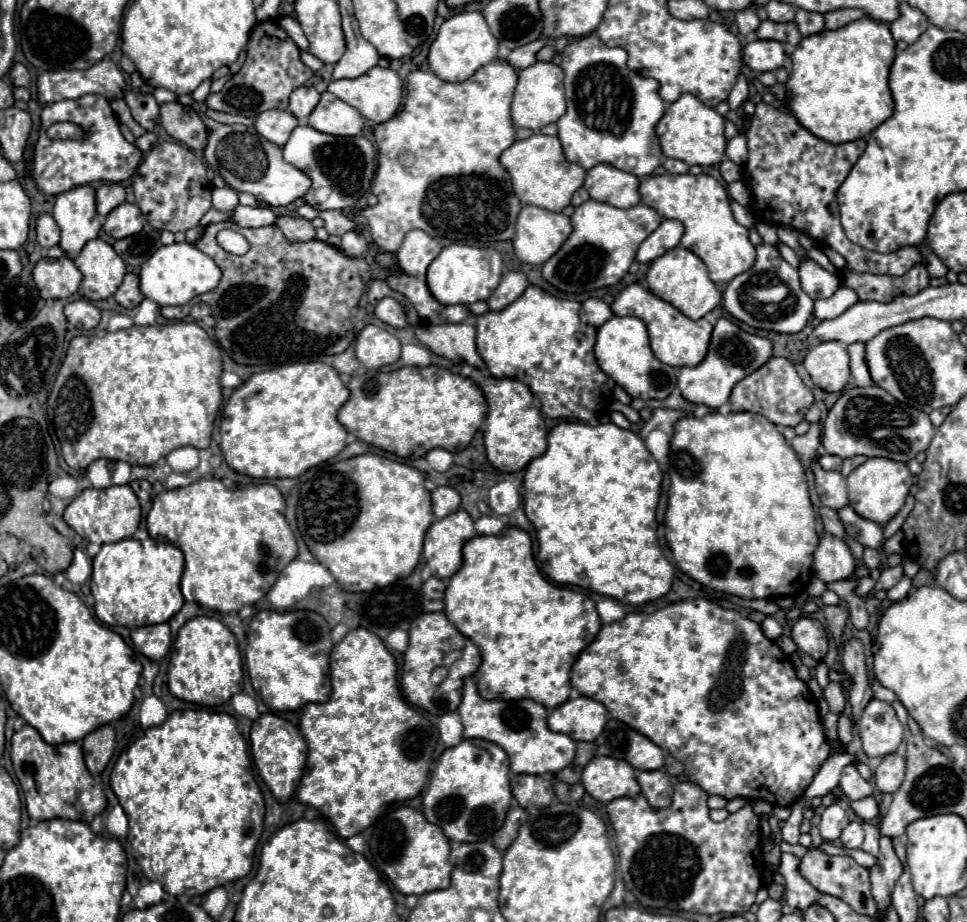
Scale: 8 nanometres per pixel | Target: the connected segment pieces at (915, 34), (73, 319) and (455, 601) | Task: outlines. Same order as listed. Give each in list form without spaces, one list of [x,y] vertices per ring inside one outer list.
[[[908,3],[900,5],[900,19],[890,23],[894,39],[902,39],[906,43],[916,43],[928,27],[930,27],[928,17],[920,9],[910,7]]]
[[[88,299],[72,301],[64,307],[66,321],[78,329],[94,329],[100,321],[100,311]]]
[[[504,527],[498,535],[472,537],[464,545],[462,557],[462,567],[450,577],[446,587],[444,613],[450,623],[480,649],[482,665],[476,671],[478,693],[484,699],[532,699],[548,709],[564,703],[570,695],[572,663],[602,627],[596,603],[584,593],[546,581],[536,567],[530,535],[518,527]]]

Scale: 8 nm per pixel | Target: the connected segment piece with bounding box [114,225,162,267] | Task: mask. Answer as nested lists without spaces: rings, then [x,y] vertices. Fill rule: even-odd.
[[[146,225],[140,233],[118,239],[114,243],[114,251],[124,259],[124,263],[128,263],[132,267],[140,267],[160,247],[162,247],[160,233],[154,231],[150,225]]]

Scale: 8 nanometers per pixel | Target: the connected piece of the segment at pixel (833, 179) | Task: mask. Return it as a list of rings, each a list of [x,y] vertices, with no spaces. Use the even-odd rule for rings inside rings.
[[[766,103],[756,105],[746,137],[750,157],[744,165],[744,183],[752,193],[752,211],[756,219],[780,227],[794,227],[796,231],[810,235],[814,241],[832,247],[848,261],[848,267],[854,273],[900,277],[922,261],[916,247],[906,245],[892,253],[876,253],[852,243],[842,229],[836,191],[864,153],[866,139],[842,145],[826,143],[802,127],[794,115],[778,111]]]

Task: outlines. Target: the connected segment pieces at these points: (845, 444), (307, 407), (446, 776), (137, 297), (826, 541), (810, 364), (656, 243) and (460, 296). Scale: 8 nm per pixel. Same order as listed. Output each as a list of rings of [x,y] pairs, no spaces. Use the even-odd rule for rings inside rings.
[[[854,387],[846,389],[842,397],[830,409],[824,429],[822,445],[830,455],[842,459],[864,455],[864,457],[886,457],[892,461],[908,463],[920,451],[926,451],[934,435],[934,427],[924,411],[908,407],[888,395],[884,389],[872,387]]]
[[[314,361],[314,363],[286,363],[271,369],[254,373],[244,381],[228,399],[222,409],[220,421],[220,449],[228,467],[238,473],[256,479],[276,479],[276,477],[300,477],[310,467],[316,467],[332,457],[336,457],[346,447],[348,431],[338,423],[336,413],[348,401],[350,391],[340,381],[334,367]]]
[[[464,739],[460,745],[450,747],[440,755],[430,773],[422,813],[430,823],[436,823],[450,841],[490,841],[492,833],[502,827],[512,801],[508,773],[508,757],[502,747],[484,739]]]
[[[126,273],[122,285],[114,293],[114,299],[126,309],[134,309],[144,299],[144,295],[140,291],[140,279],[136,273]]]
[[[824,531],[820,535],[818,549],[814,551],[812,569],[818,579],[830,583],[830,581],[840,581],[850,577],[856,569],[856,561],[850,555],[848,545],[840,537],[834,537],[832,533]]]
[[[824,341],[810,347],[804,357],[804,367],[814,385],[824,391],[842,391],[850,379],[850,357],[842,343]]]
[[[664,219],[660,223],[660,227],[646,241],[640,243],[636,259],[642,263],[652,263],[654,259],[664,255],[666,251],[678,247],[682,235],[684,235],[684,225],[680,221]]]
[[[448,245],[428,267],[428,287],[436,301],[444,305],[470,305],[474,301],[486,301],[502,279],[502,257],[496,249],[480,249],[472,245]]]

